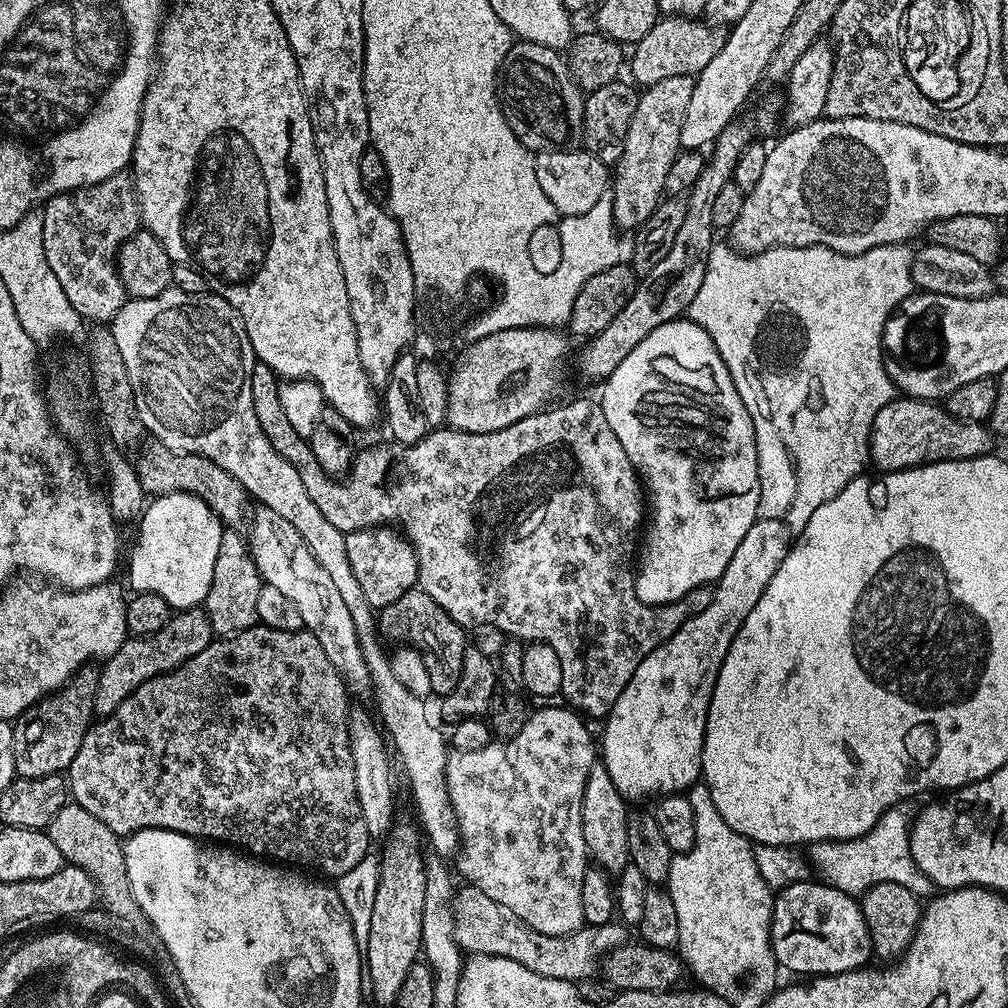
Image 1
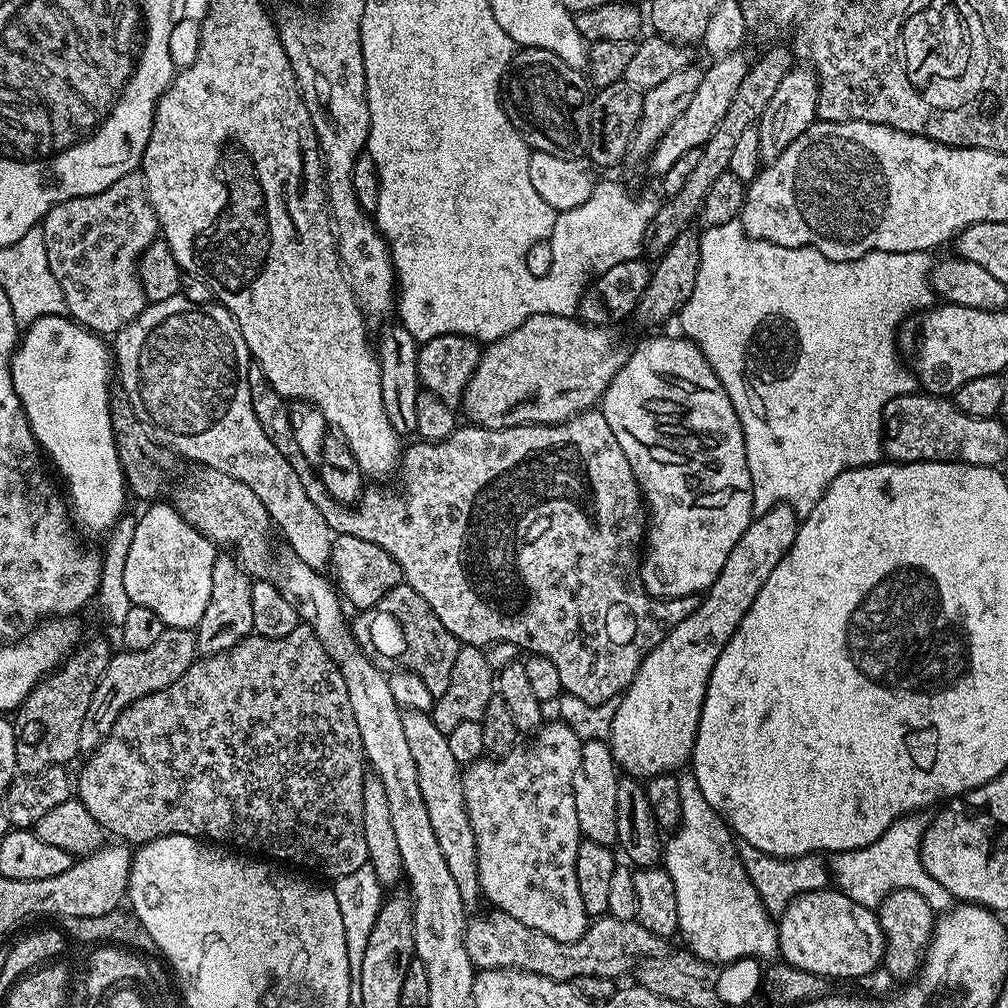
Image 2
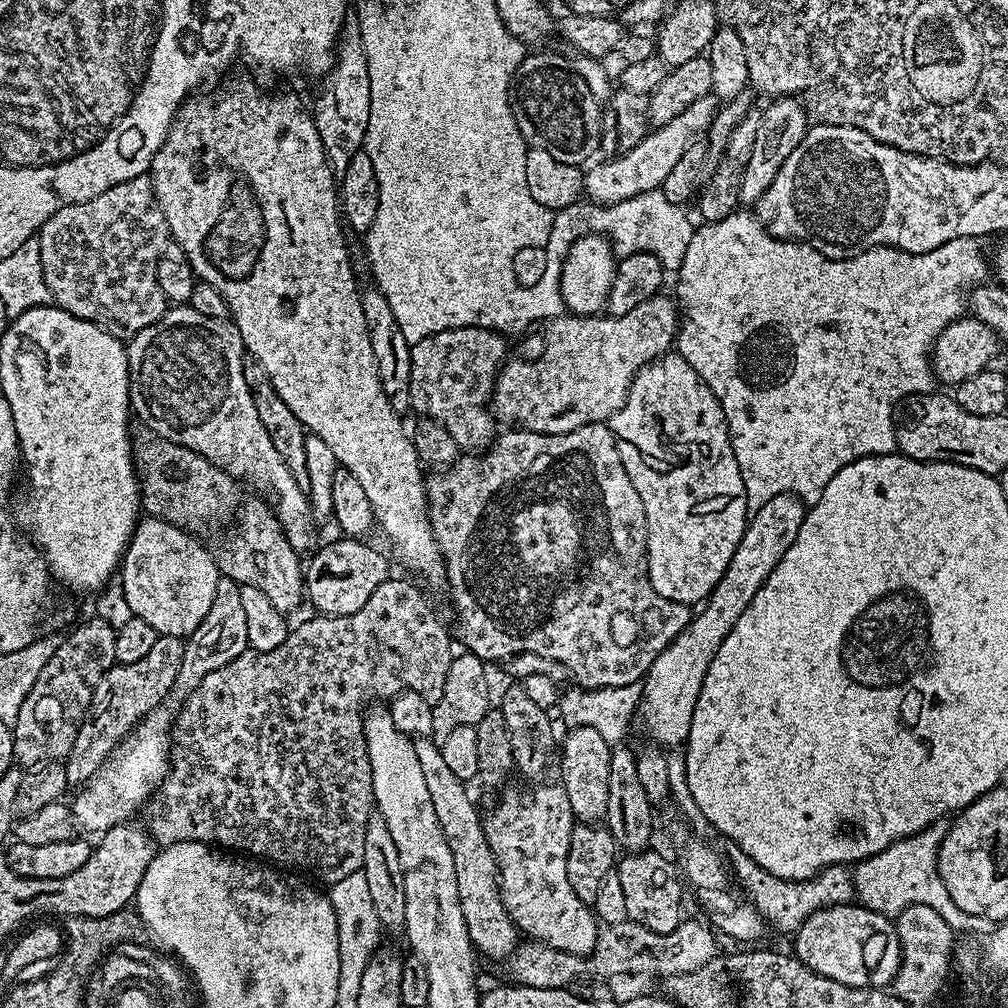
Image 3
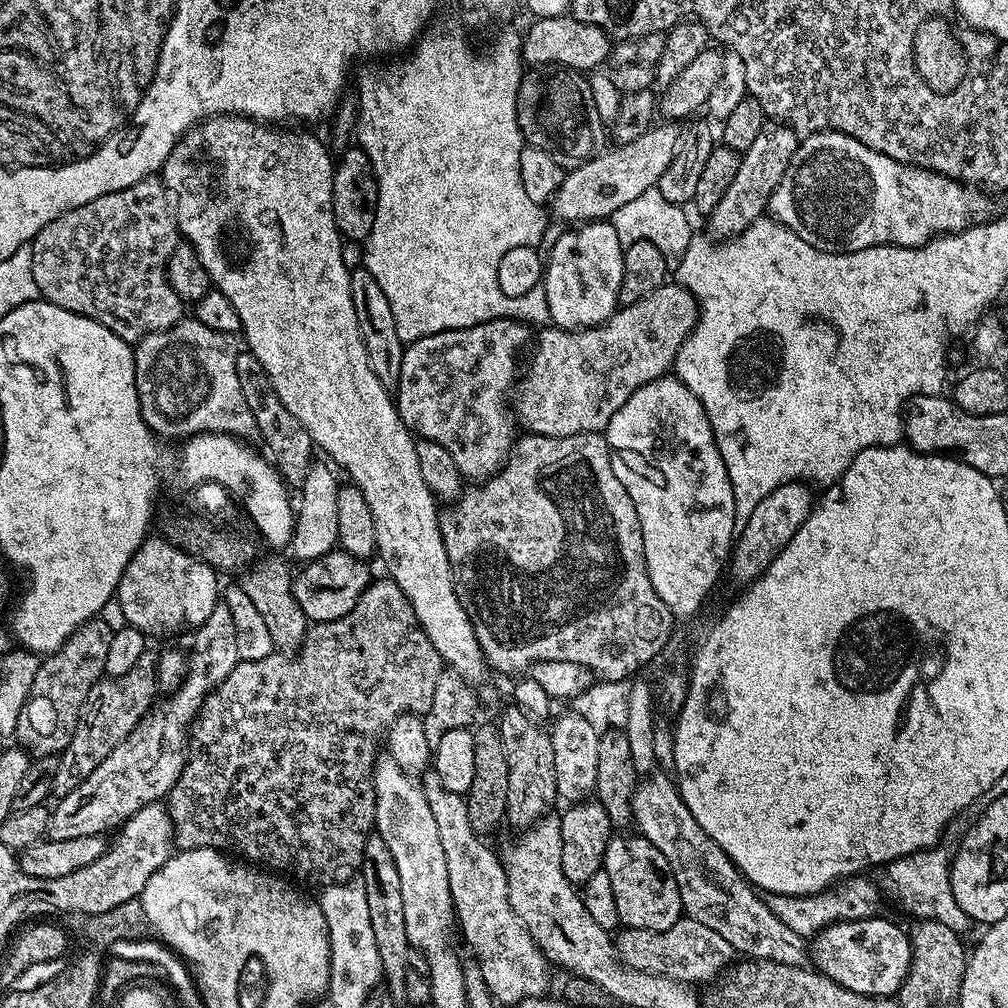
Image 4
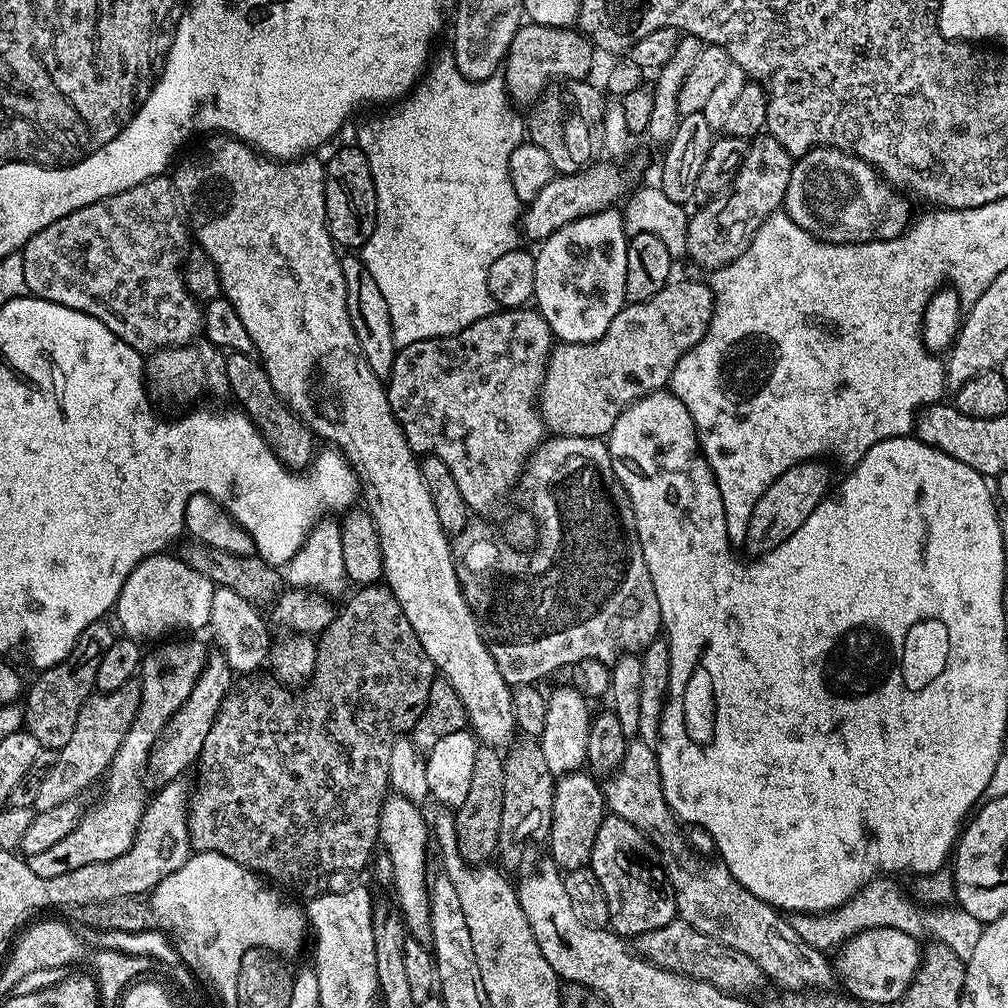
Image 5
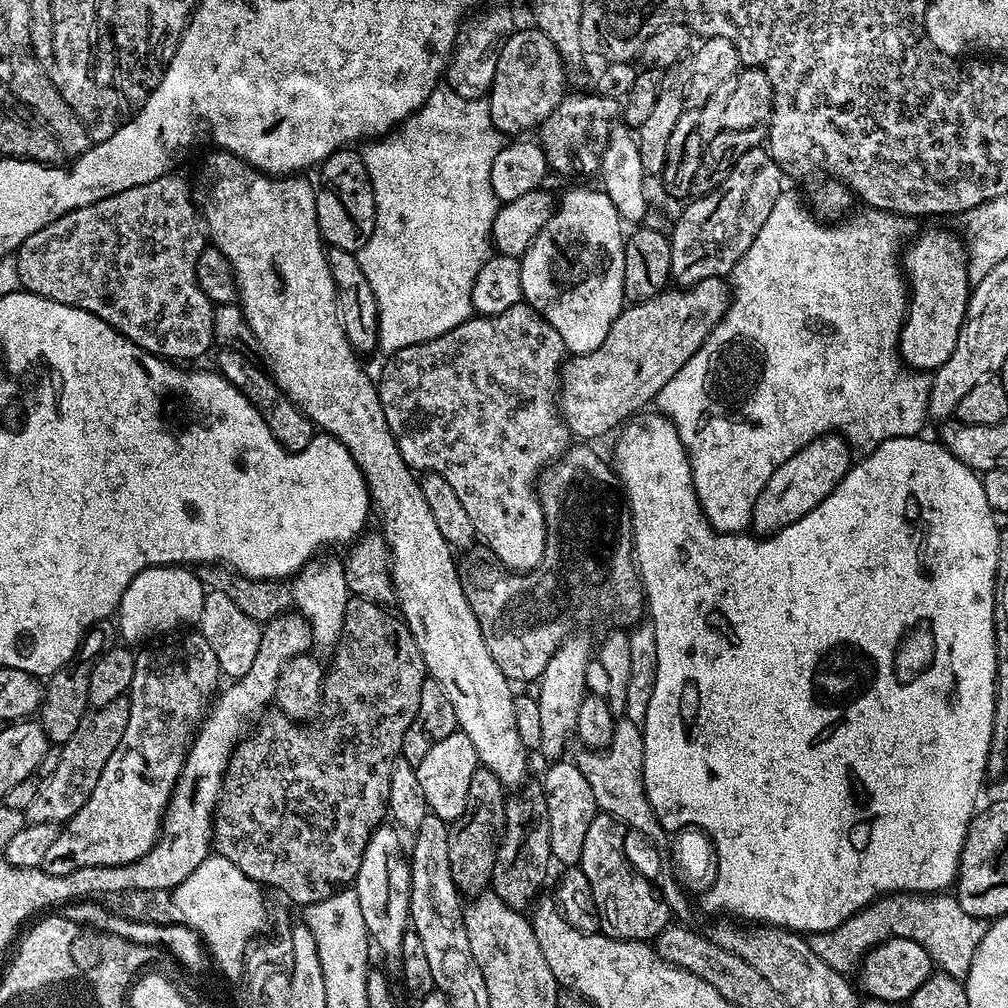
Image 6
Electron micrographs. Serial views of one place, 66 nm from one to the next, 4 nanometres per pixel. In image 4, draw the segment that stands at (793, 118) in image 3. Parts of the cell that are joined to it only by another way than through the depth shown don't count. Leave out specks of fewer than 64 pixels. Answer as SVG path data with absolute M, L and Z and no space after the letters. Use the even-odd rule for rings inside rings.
M779 122L765 123L758 133L758 138L740 157L738 174L734 174L734 182L730 182L730 190L722 194L722 202L710 213L712 220L711 235L716 238L739 236L768 212L768 203L782 182L782 174L786 174L786 166L790 166L790 158L794 158L798 133ZM716 235L716 236L715 236Z

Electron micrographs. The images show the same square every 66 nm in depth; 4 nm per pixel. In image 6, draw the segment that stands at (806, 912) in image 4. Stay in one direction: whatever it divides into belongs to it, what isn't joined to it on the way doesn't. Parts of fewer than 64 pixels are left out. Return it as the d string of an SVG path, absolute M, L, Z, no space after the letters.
M893 892L856 912L829 932L813 932L807 937L810 950L834 970L848 974L859 969L863 959L872 949L890 938L910 938L918 942L926 954L930 954L933 965L950 976L963 978L970 970L974 950L982 942L986 924L979 916L966 914L952 894L913 894Z

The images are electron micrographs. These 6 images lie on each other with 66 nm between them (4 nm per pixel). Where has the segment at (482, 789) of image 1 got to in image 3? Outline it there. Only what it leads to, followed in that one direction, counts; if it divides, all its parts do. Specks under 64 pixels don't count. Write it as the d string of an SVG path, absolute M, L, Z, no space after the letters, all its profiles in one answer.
M563 783L548 784L545 788L536 788L532 792L532 796L520 797L518 793L512 792L509 796L504 796L492 808L492 813L483 817L484 821L484 837L490 846L490 850L494 854L494 862L496 863L496 874L500 882L500 897L506 906L506 910L510 914L510 918L515 922L517 929L521 933L525 932L525 937L540 941L541 944L548 944L551 948L556 948L560 952L569 952L575 956L585 957L594 950L596 945L596 937L598 935L598 920L594 915L593 909L582 902L582 898L578 898L578 894L574 894L574 886L570 886L570 874L566 874L566 858L570 854L570 834L574 827L574 817L570 810L570 798L566 798L566 790Z

